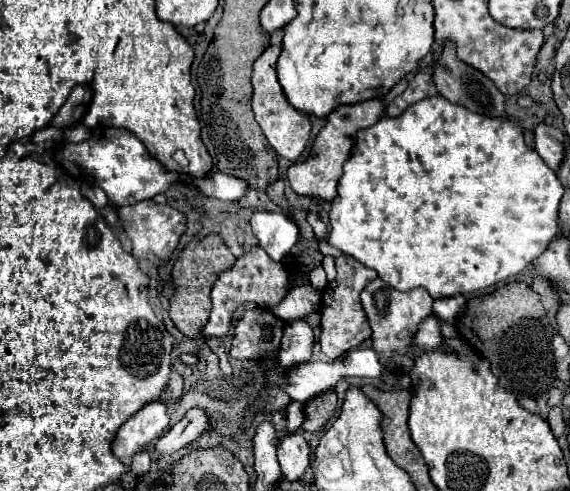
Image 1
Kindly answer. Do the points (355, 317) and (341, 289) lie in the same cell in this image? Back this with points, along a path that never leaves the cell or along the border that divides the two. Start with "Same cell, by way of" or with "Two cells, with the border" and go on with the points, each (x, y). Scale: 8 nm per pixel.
Same cell, by way of (354, 313)

